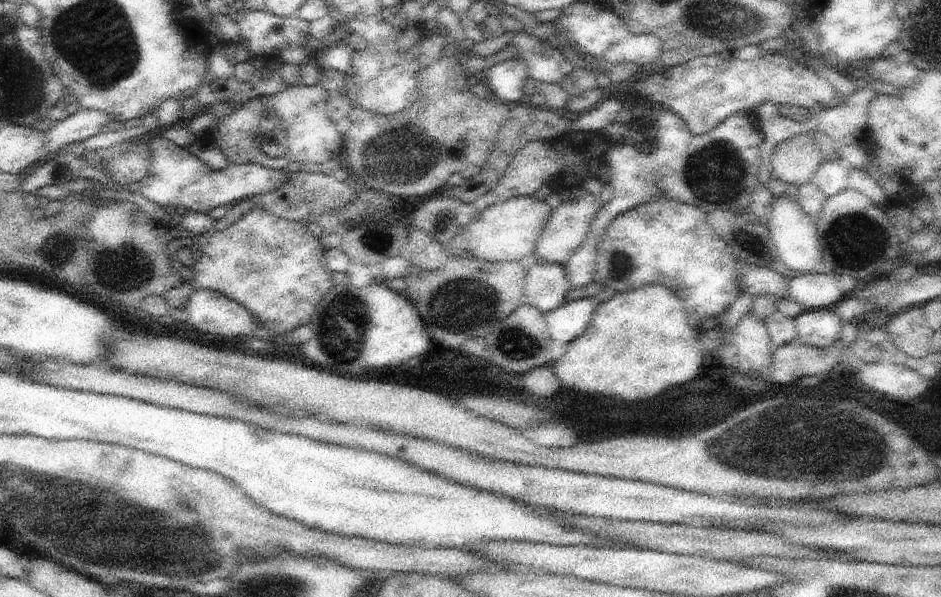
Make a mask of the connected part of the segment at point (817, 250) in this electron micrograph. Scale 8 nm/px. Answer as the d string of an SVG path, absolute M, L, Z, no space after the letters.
M781 196L773 200L771 214L767 220L767 232L771 234L771 240L777 248L779 262L787 270L795 270L799 274L811 274L813 268L823 262L823 252L817 236L817 226L815 222L801 210L797 200L791 200L789 196Z

